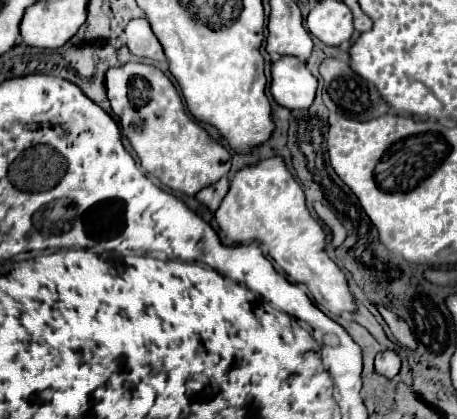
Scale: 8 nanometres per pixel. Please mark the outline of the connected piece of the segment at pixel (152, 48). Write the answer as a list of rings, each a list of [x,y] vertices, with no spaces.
[[[134,18],[126,26],[126,36],[128,36],[128,48],[132,54],[148,60],[164,60],[164,50],[158,38],[154,36],[150,24],[146,18]]]

